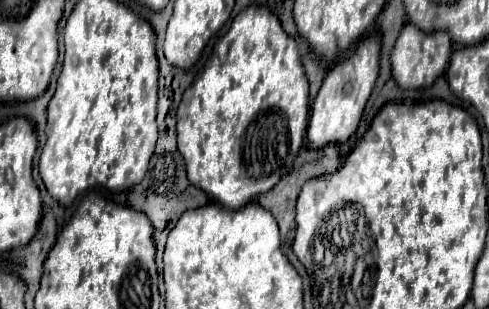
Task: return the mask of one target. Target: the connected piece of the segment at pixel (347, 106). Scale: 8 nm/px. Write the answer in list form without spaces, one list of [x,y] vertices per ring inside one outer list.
[[[380,35],[366,37],[366,39],[356,43],[354,53],[346,61],[336,63],[328,71],[328,75],[326,75],[326,79],[324,79],[324,83],[322,83],[322,87],[320,87],[314,103],[312,103],[312,111],[310,111],[308,145],[312,149],[320,149],[332,141],[346,141],[350,135],[356,133],[362,111],[366,107],[366,101],[368,101],[368,97],[374,89],[376,77],[378,77],[380,49],[382,49],[382,37]]]

